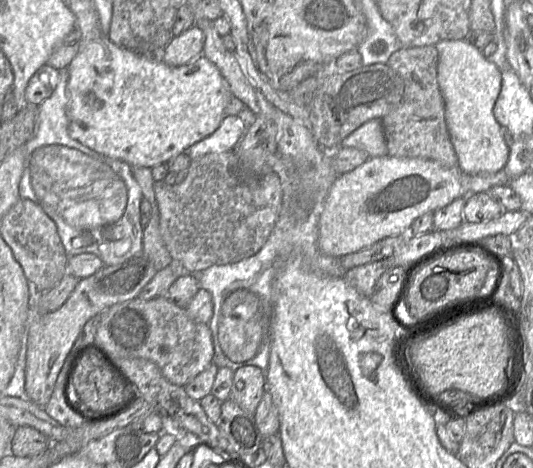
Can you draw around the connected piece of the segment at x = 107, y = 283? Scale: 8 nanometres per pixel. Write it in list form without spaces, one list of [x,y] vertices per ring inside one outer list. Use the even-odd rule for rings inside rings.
[[[140,252],[120,264],[104,266],[93,275],[79,279],[69,298],[58,310],[34,315],[32,314],[32,307],[29,308],[29,318],[27,319],[26,327],[26,363],[24,373],[24,392],[26,397],[33,403],[45,407],[51,398],[65,358],[71,351],[85,323],[112,305],[137,297],[156,273],[157,270],[153,262],[143,252]]]

